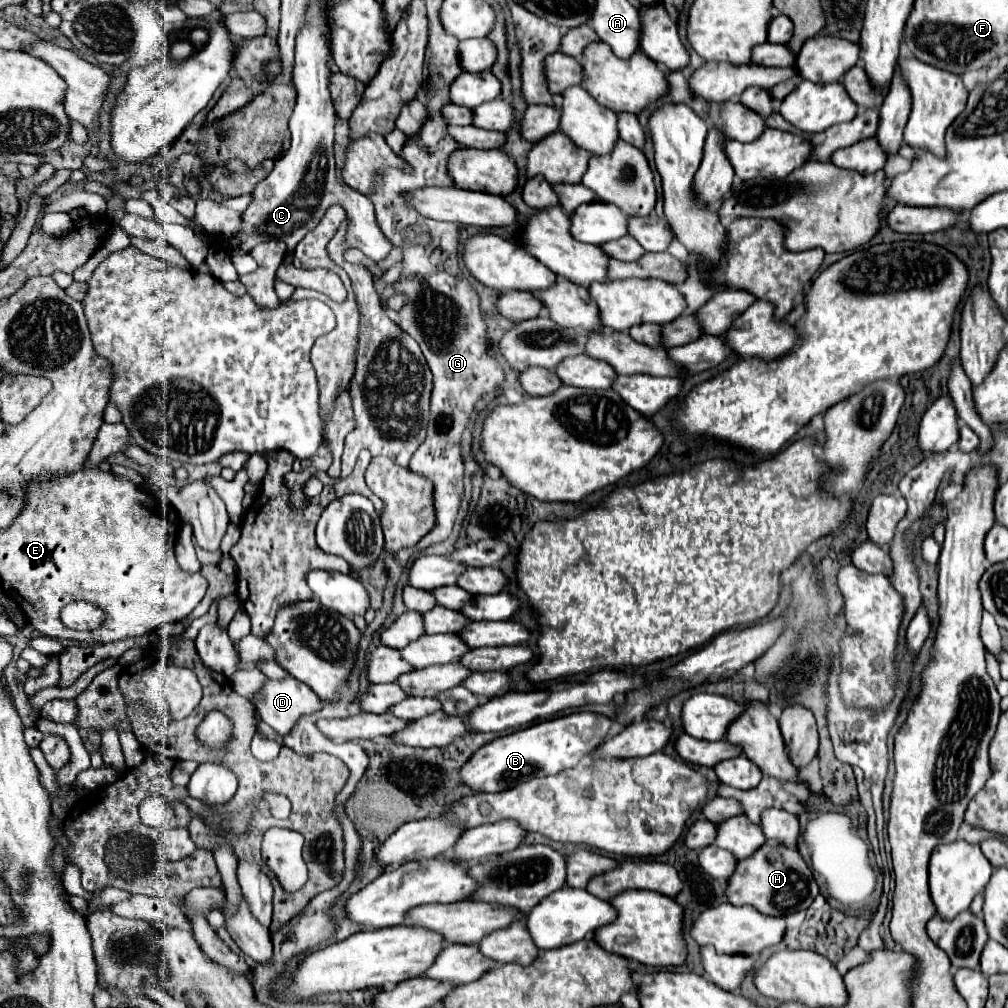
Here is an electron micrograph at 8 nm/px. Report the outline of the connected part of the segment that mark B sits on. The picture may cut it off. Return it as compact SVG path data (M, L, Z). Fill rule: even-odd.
M574 712L570 716L544 720L508 736L494 738L492 742L478 748L460 768L460 782L472 792L502 792L532 778L554 776L584 760L584 756L606 738L610 724L612 722L606 716Z

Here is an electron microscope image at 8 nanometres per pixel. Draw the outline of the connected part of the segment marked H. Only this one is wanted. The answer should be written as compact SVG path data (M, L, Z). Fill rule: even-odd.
M762 844L752 856L738 860L734 874L728 878L724 894L728 902L734 906L750 904L766 916L788 916L790 912L794 912L794 906L796 910L804 910L812 904L812 900L818 894L818 884L812 876L812 870L798 854L798 850L790 850L786 846ZM810 886L812 886L812 898L810 898Z

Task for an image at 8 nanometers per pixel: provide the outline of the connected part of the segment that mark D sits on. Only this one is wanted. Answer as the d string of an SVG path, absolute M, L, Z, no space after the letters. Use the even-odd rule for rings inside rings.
M286 676L282 680L266 680L252 702L260 718L270 724L280 736L290 732L292 724L302 714L312 714L322 708L320 698L304 682Z

